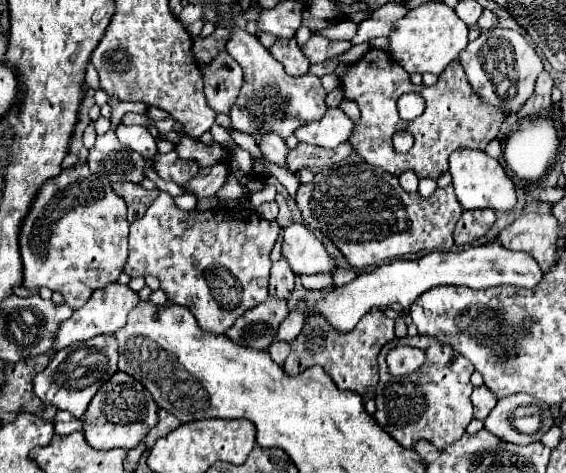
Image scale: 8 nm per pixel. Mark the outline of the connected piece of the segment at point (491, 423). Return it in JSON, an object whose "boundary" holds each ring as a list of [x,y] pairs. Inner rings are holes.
{"boundary":[[[513,394],[513,396],[505,396],[497,402],[497,406],[491,410],[491,414],[485,418],[485,430],[493,432],[497,438],[501,438],[503,442],[511,442],[511,444],[531,444],[537,442],[545,430],[549,428],[549,410],[543,406],[543,422],[541,422],[541,430],[535,434],[521,434],[513,422],[511,416],[515,412],[517,406],[523,404],[535,404],[537,400],[527,396],[527,394]]]}

